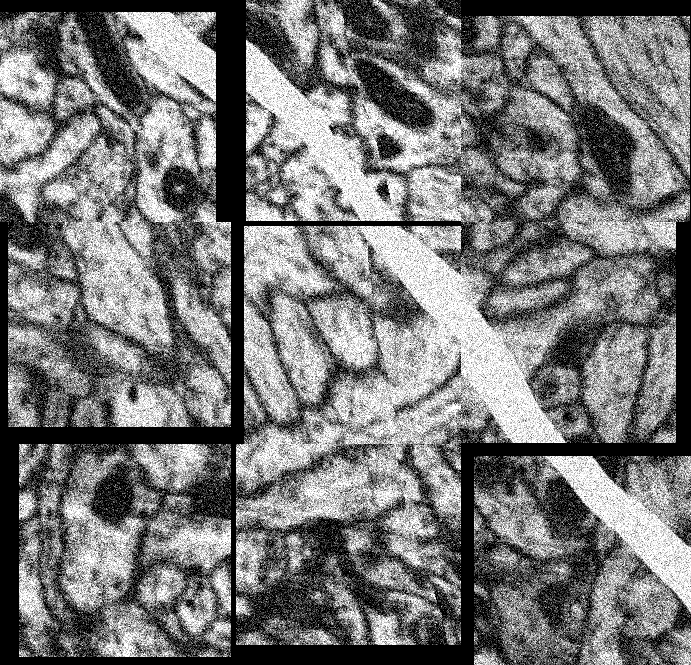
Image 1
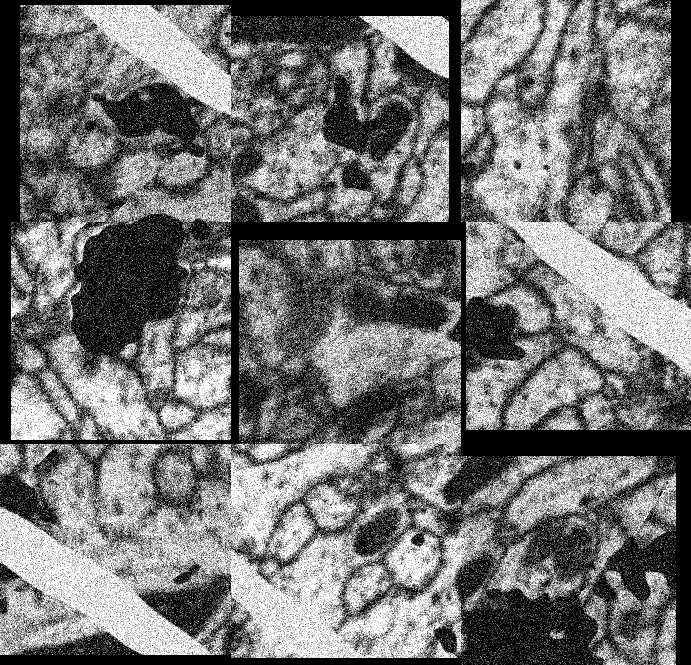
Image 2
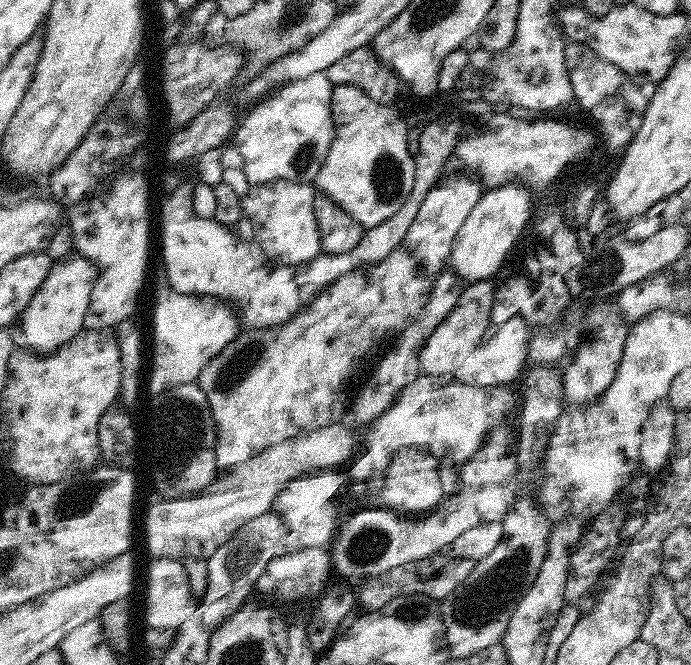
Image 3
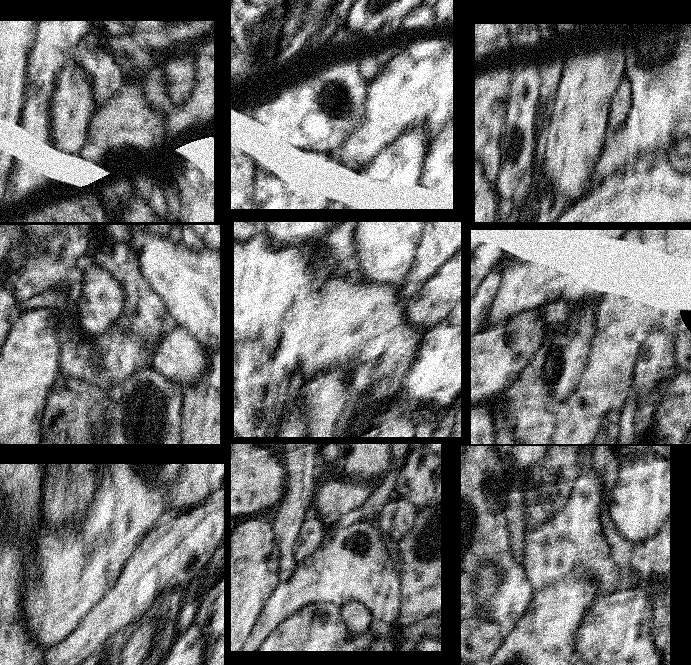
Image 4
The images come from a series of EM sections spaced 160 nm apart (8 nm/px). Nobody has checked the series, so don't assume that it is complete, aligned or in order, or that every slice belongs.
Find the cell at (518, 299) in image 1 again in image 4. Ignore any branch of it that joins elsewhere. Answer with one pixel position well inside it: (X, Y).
(102, 298)

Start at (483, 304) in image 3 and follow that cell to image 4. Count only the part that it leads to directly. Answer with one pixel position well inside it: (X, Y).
(440, 293)

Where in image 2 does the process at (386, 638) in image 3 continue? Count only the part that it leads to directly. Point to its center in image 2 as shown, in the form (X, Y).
(292, 160)

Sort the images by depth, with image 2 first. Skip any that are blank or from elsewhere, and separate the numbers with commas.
2, 3, 4, 1

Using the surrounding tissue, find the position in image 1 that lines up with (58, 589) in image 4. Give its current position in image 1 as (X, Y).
(584, 538)

